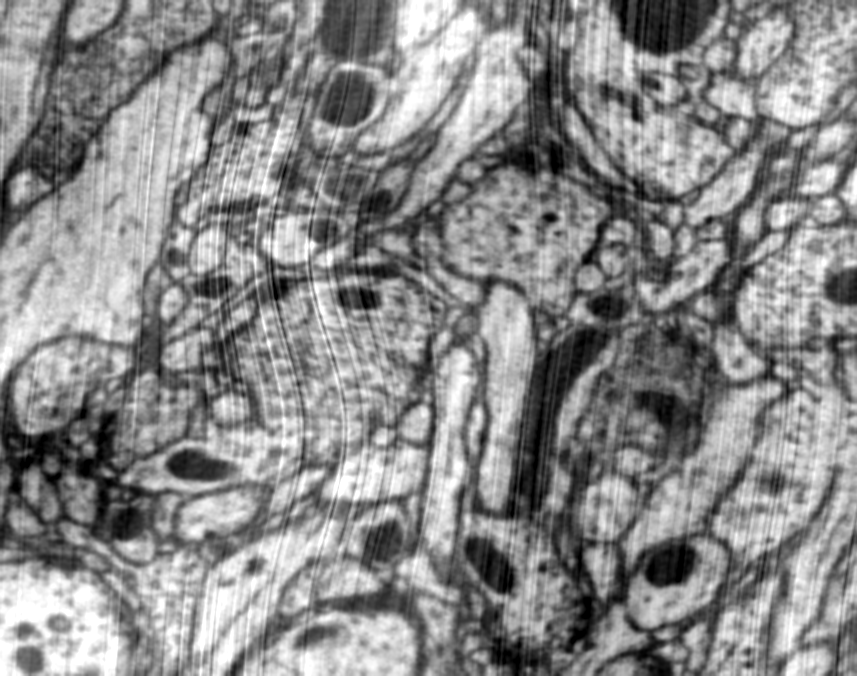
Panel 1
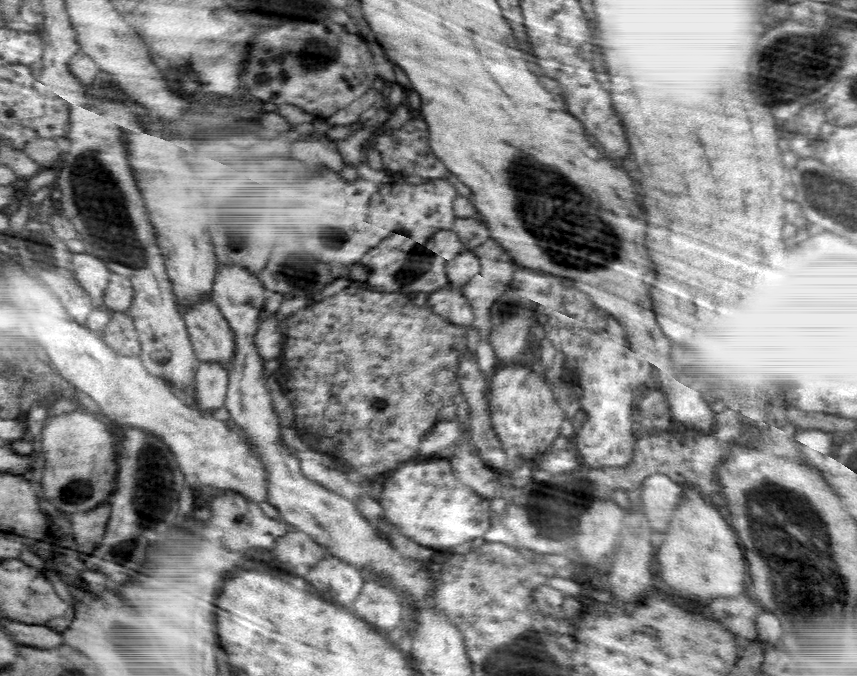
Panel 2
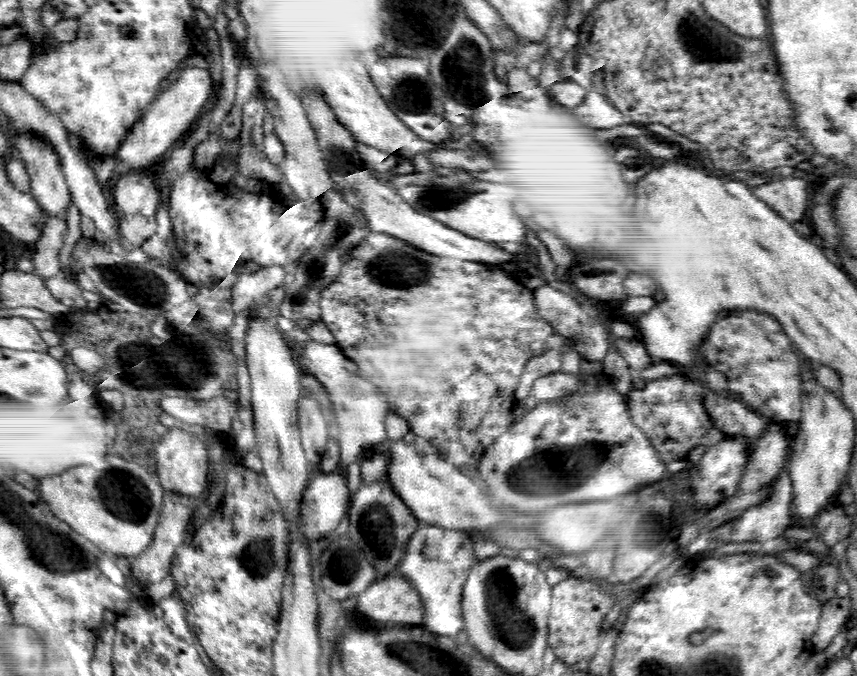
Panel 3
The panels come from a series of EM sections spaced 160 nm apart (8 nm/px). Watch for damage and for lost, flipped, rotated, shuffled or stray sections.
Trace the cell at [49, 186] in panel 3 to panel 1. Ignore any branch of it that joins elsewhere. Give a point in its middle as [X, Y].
[726, 196]

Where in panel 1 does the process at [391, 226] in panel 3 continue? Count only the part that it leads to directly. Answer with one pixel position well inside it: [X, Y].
[495, 84]

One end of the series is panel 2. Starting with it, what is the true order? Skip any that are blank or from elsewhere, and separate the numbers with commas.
2, 1, 3

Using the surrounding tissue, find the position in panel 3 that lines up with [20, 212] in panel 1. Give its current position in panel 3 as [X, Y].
[788, 209]

